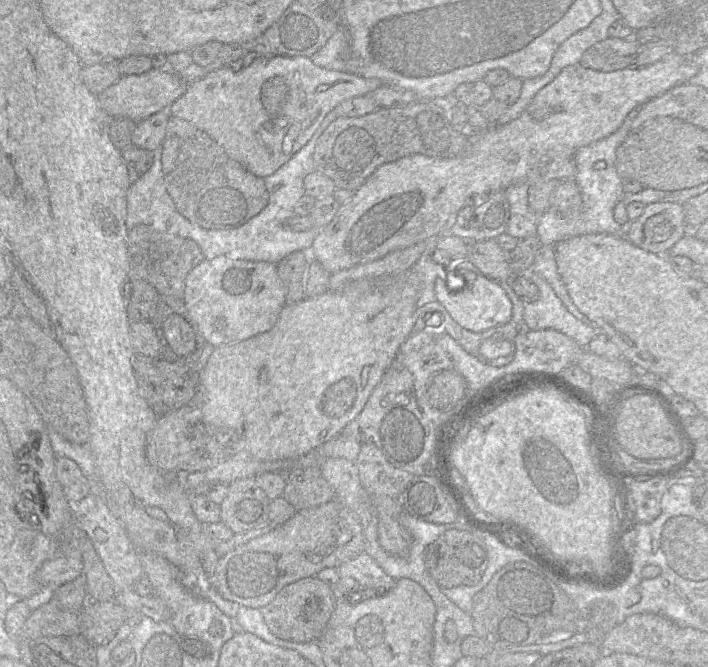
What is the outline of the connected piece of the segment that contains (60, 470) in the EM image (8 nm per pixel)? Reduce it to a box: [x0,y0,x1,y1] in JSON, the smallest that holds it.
[55,456,90,504]

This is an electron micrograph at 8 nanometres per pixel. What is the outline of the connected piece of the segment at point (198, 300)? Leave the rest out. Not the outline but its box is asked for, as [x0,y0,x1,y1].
[182,256,286,347]

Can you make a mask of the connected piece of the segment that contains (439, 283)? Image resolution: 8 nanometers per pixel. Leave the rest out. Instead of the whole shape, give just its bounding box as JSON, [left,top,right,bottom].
[434,270,512,332]

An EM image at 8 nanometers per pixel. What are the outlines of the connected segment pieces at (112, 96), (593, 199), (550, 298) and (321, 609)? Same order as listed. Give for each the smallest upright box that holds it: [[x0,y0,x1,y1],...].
[[97,68,187,122],[536,105,643,246],[522,269,601,348],[260,576,336,642]]

